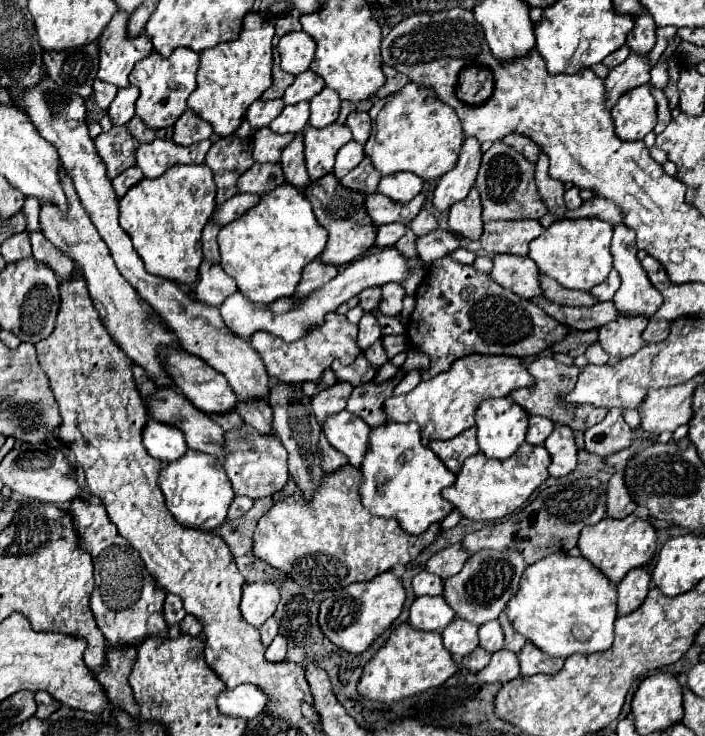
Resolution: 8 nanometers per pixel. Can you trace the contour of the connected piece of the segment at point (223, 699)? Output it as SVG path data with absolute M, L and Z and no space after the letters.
M239 684L233 690L223 690L217 698L221 714L243 720L253 720L259 716L265 710L267 702L269 700L265 692L253 684Z

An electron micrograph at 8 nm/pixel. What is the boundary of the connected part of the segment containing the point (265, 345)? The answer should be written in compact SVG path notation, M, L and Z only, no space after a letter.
M327 314L325 322L311 328L305 336L301 336L297 342L285 342L273 334L267 332L255 332L251 338L251 346L259 352L261 360L265 362L267 374L279 382L287 384L299 384L299 382L319 382L323 370L331 366L331 362L337 358L341 364L351 364L359 354L357 346L357 326L351 324L341 314Z

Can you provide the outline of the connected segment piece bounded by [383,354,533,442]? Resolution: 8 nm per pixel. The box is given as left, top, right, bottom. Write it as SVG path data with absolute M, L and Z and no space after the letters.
M469 354L461 360L455 360L447 372L441 372L429 380L421 380L411 392L387 398L383 410L389 422L417 422L421 428L421 438L425 442L429 442L427 438L429 435L431 440L433 438L447 440L475 426L473 414L481 400L503 398L511 390L531 386L531 384L533 384L533 376L515 356Z

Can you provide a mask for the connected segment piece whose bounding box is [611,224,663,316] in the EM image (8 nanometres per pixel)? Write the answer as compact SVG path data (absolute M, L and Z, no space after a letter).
M615 224L613 226L613 242L611 242L611 252L615 258L615 270L621 276L621 288L615 292L613 296L613 304L621 314L629 314L629 316L653 316L657 312L657 308L663 302L663 296L657 292L657 288L651 284L651 280L647 278L647 272L641 268L641 262L637 258L637 246L635 246L635 232L625 226L625 224Z

